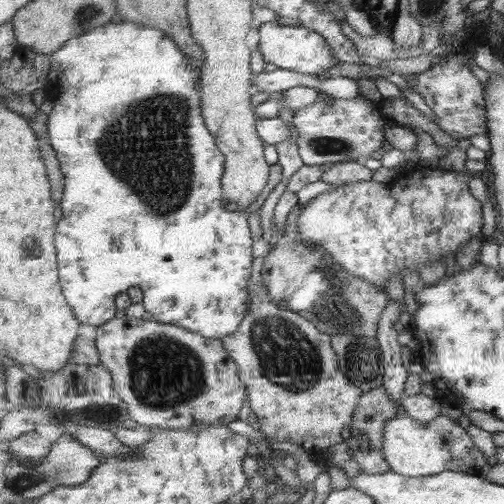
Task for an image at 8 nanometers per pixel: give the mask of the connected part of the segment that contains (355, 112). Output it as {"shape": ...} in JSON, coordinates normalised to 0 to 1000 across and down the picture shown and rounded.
{"shape":[[[716,187],[694,196],[641,198],[627,192],[613,210],[587,218],[583,250],[591,256],[589,286],[605,327],[633,329],[635,325],[665,325],[726,317],[736,306],[760,294],[764,262],[756,218],[744,214],[738,198]]]}

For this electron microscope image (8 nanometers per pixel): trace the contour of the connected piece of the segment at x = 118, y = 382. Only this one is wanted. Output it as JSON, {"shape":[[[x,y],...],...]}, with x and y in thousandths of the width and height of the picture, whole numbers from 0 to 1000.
{"shape":[[[246,627],[228,629],[196,649],[188,677],[202,722],[222,738],[228,778],[252,800],[258,829],[274,845],[355,851],[403,839],[446,845],[474,833],[486,790],[492,790],[492,770],[480,756],[472,722],[440,675],[411,673],[375,653],[321,643],[306,631],[280,635]]]}

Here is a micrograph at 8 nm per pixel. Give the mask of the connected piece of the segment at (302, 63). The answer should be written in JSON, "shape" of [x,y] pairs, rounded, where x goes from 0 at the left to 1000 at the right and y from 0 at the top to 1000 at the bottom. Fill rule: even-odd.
{"shape":[[[530,44],[512,52],[514,85],[510,97],[520,103],[524,123],[544,127],[550,137],[589,141],[597,147],[631,149],[655,141],[677,119],[663,109],[659,91],[647,73],[627,60],[597,50],[558,50],[550,44]]]}

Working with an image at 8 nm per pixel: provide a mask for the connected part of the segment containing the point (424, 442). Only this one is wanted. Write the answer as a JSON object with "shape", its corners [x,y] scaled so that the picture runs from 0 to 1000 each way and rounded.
{"shape":[[[798,815],[764,839],[760,861],[758,893],[764,909],[776,931],[800,944],[849,946],[879,935],[907,935],[954,946],[968,937],[970,917],[931,855],[891,825],[871,823],[853,839],[839,841]]]}

